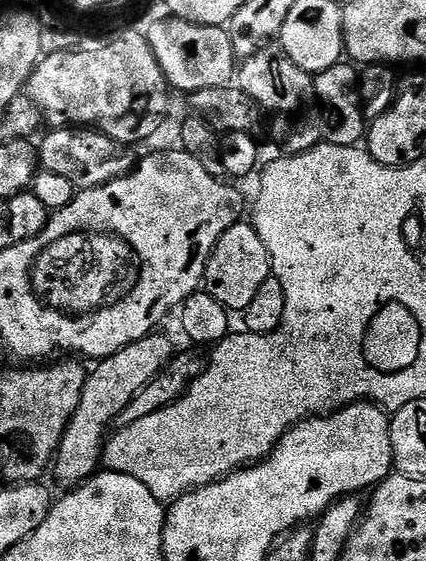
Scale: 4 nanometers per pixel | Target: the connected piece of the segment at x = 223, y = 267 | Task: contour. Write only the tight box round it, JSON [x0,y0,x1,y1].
[203,223,273,311]

